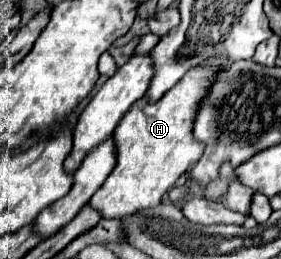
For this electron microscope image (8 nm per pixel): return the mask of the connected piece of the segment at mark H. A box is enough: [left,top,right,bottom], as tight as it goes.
[90,57,230,219]

